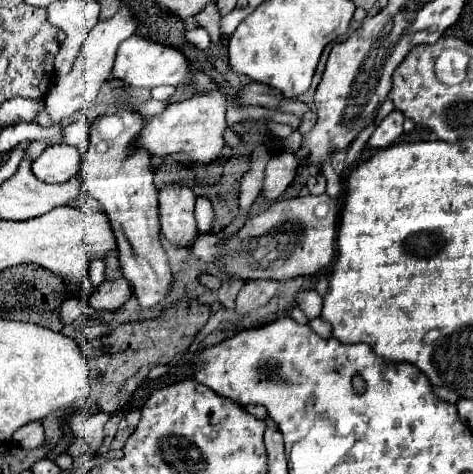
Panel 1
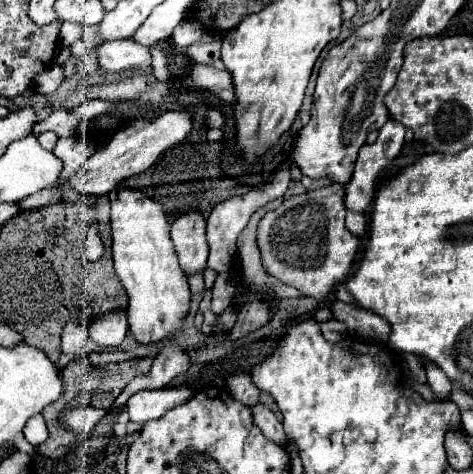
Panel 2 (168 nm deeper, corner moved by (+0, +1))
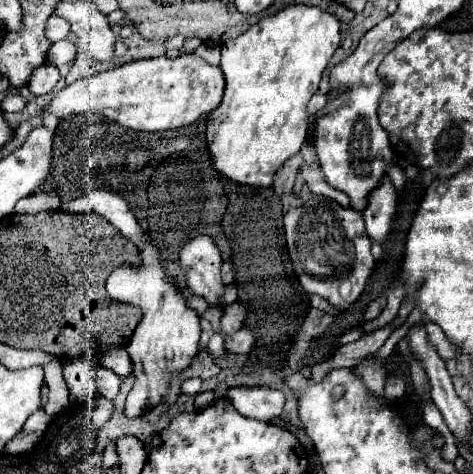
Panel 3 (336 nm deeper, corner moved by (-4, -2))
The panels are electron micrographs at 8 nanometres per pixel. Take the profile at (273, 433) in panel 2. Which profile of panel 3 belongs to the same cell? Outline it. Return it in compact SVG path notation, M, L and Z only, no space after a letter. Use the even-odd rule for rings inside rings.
M232 385L228 387L226 399L234 405L234 409L252 419L270 421L274 417L280 417L286 397L278 389L264 389L264 387L248 387L248 385Z

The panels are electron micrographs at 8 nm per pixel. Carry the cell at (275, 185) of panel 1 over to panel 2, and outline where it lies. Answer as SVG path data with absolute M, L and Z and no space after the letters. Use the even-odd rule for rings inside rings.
M282 168L282 170L276 170L272 172L270 180L260 188L260 190L250 190L248 194L244 196L234 196L234 198L228 198L224 202L220 202L218 206L212 208L210 216L208 216L208 222L206 222L206 238L208 238L208 246L210 246L210 256L208 256L208 268L216 270L216 272L226 272L230 270L230 264L232 264L232 256L234 256L234 244L236 244L236 238L238 234L246 228L250 216L266 206L268 202L272 200L278 200L284 196L284 192L288 190L288 182L290 182L290 168Z

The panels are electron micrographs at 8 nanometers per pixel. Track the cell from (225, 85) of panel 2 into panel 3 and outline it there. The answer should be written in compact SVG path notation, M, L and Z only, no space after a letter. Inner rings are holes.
M160 55L138 59L66 85L56 93L48 109L54 111L58 119L76 113L94 113L134 131L168 131L190 125L214 111L220 105L222 95L224 75L220 67L214 67L196 55L180 55L176 59Z

